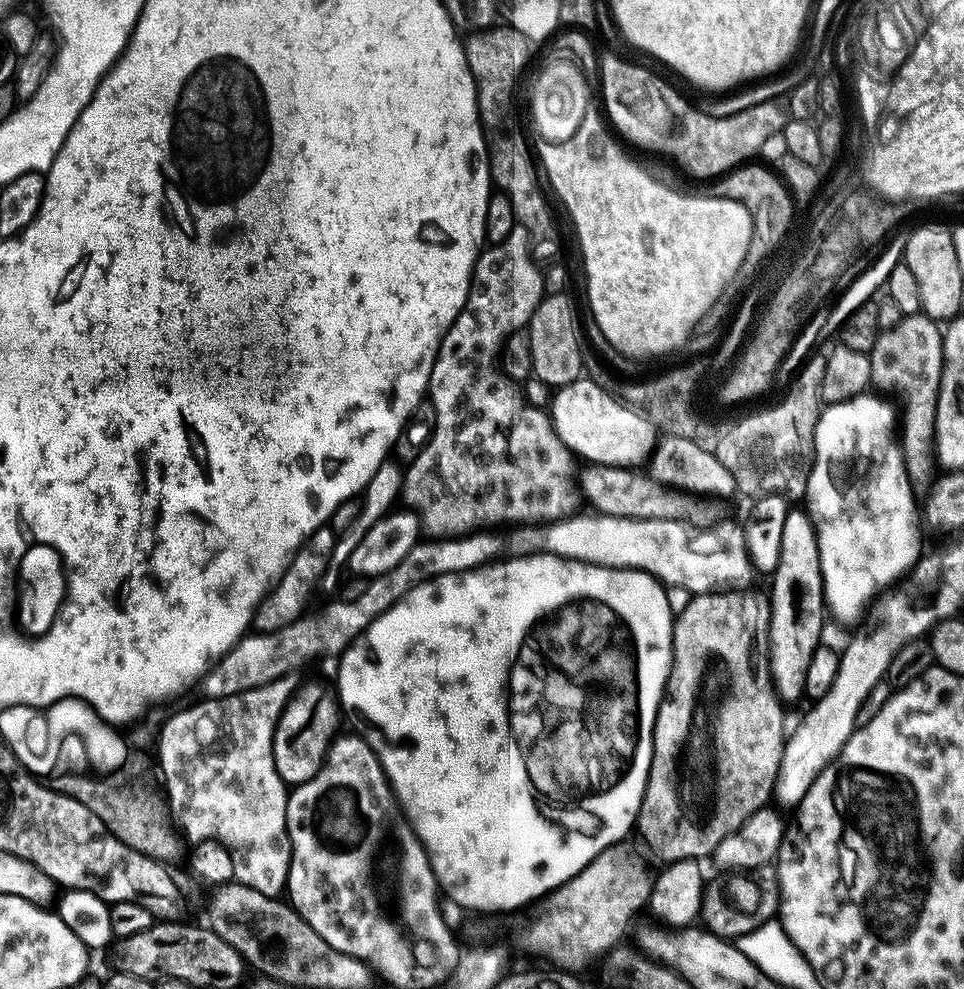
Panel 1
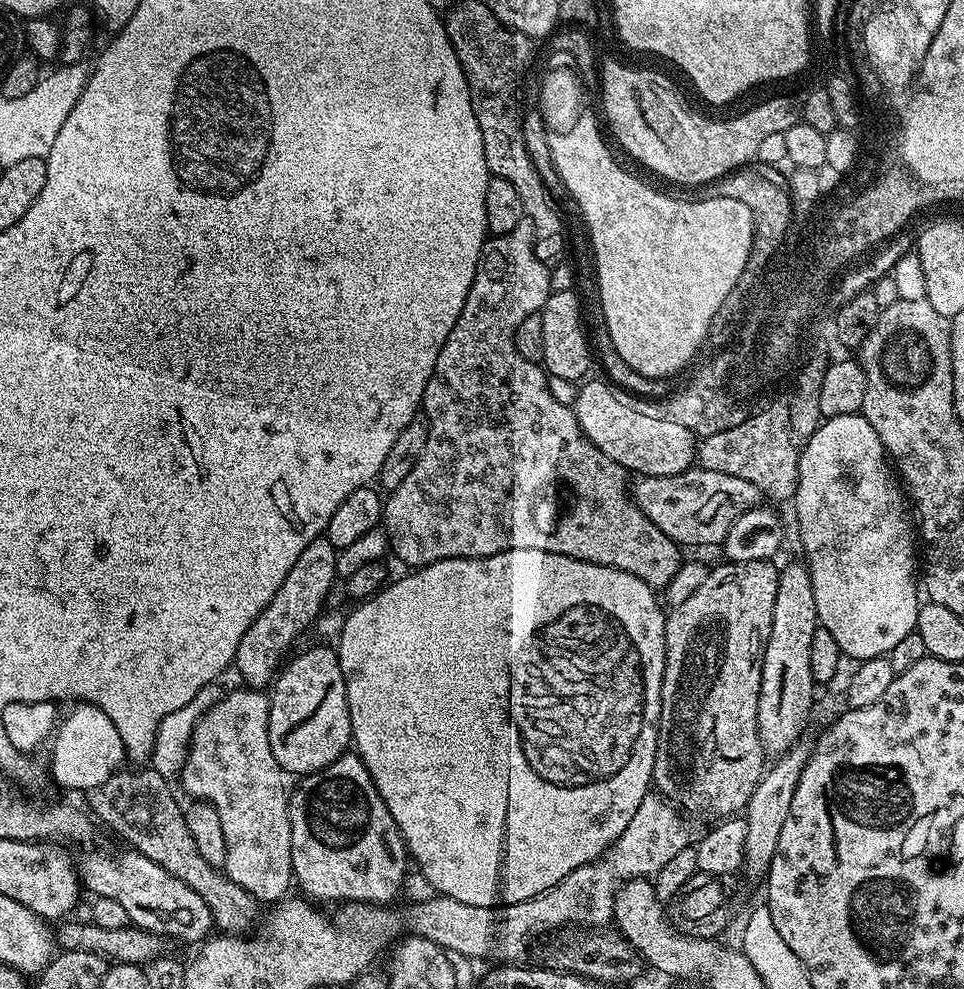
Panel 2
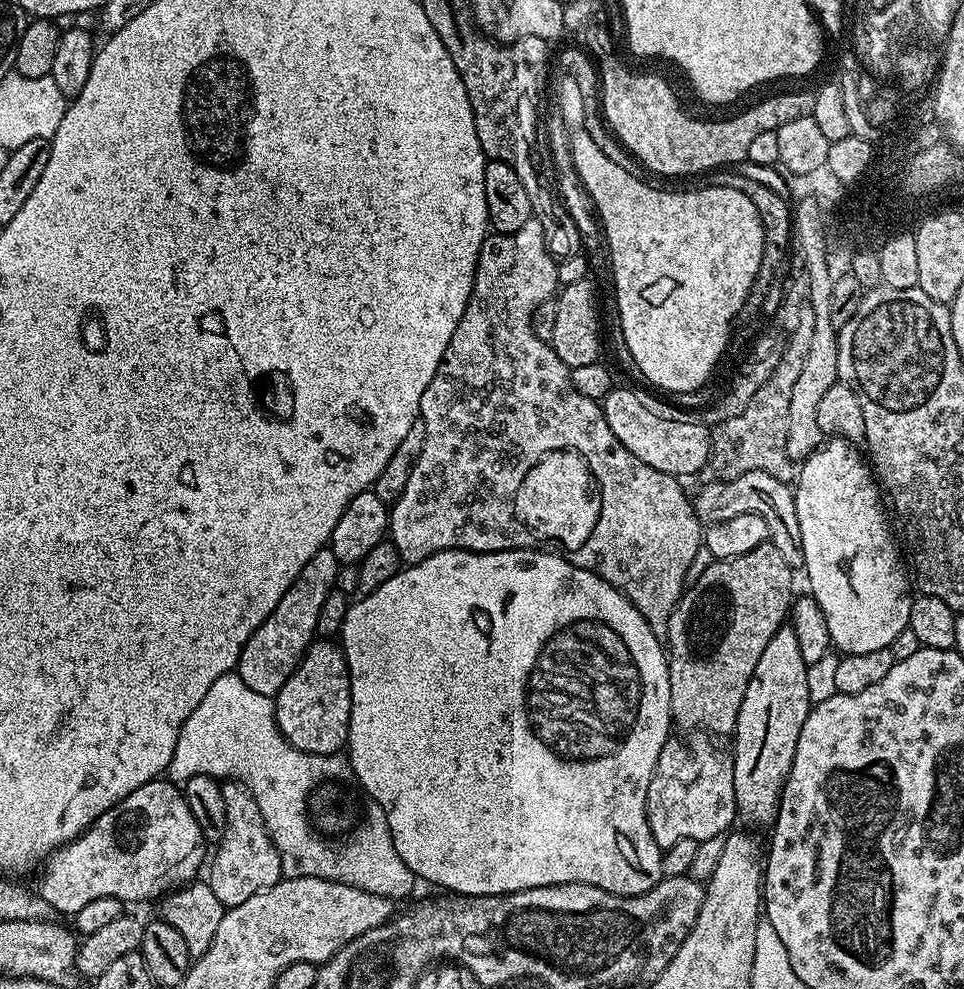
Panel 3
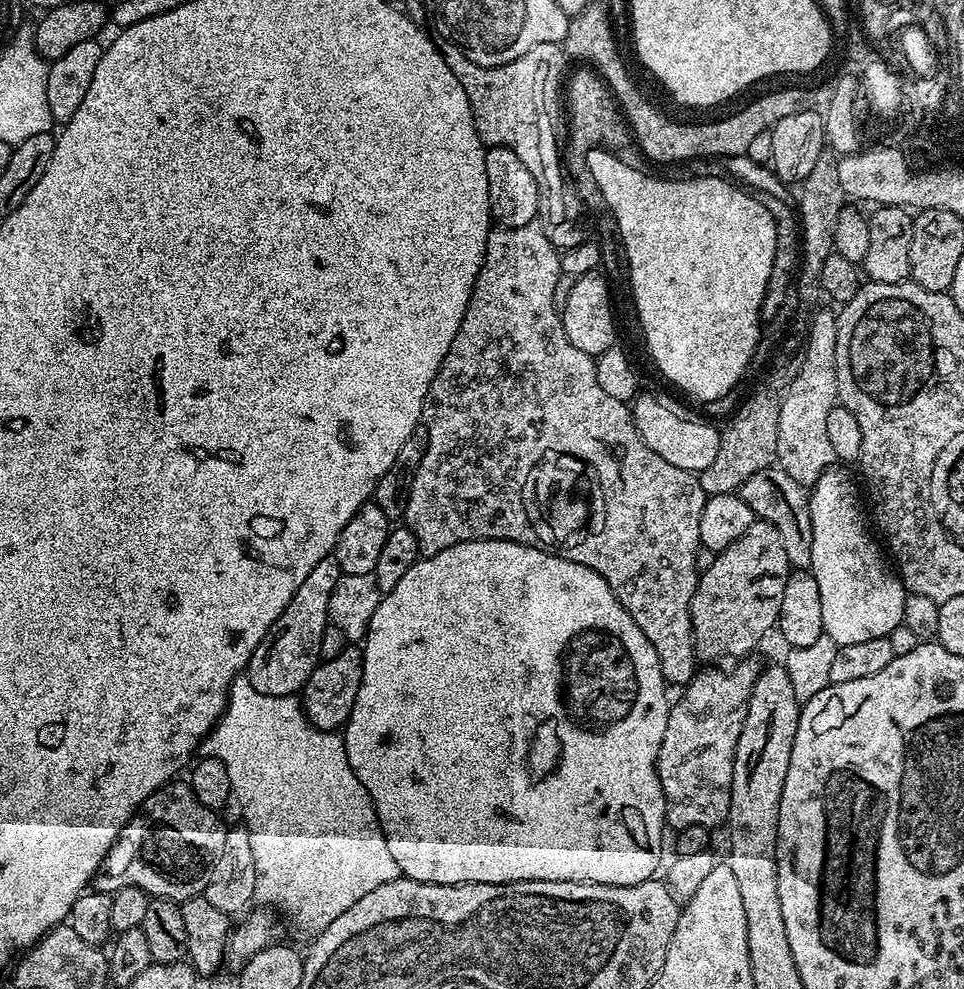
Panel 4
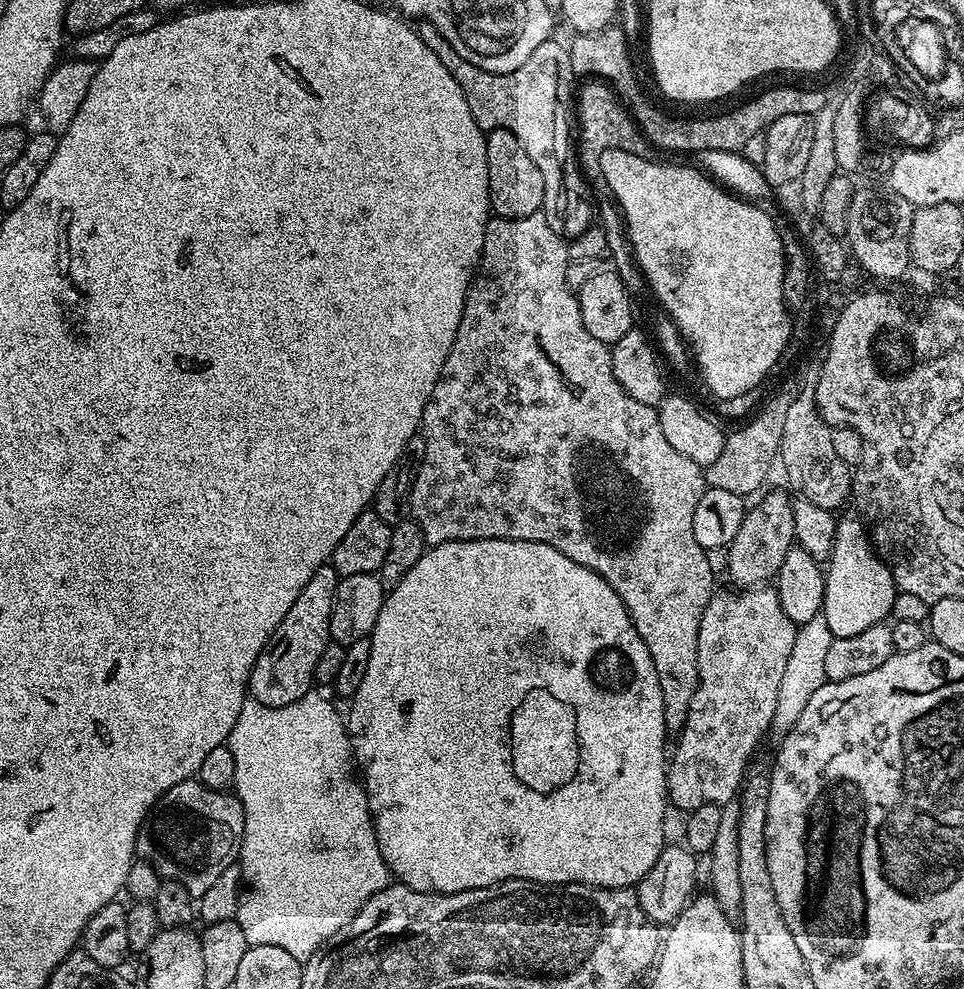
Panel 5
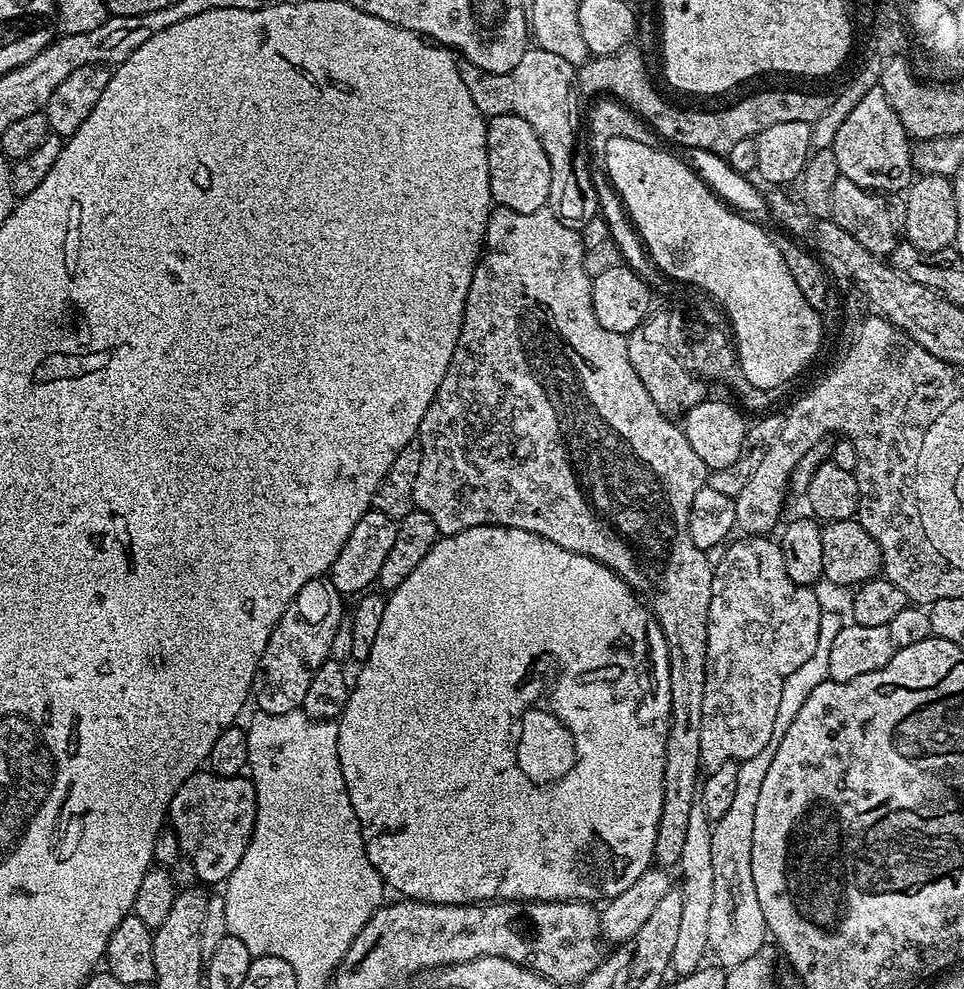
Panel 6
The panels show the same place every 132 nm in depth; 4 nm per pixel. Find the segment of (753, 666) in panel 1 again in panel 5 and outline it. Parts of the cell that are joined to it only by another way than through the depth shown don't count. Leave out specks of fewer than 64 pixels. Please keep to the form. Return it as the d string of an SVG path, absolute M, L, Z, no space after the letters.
M767 492L759 497L761 500L753 508L751 505L745 511L742 526L738 526L738 534L734 534L732 543L726 549L726 576L736 583L733 585L760 586L771 581L782 566L782 558L786 558L786 550L794 546L793 497L788 497L784 492Z

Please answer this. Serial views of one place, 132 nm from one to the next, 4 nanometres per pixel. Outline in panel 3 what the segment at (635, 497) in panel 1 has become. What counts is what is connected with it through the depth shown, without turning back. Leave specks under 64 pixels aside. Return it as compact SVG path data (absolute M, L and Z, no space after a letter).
M750 470L750 474L742 474L742 478L733 480L713 480L705 483L705 488L694 496L696 516L705 525L724 522L726 518L738 518L738 514L749 512L758 514L758 518L766 521L768 539L786 558L793 570L803 569L802 534L798 530L798 510L793 489L787 483L762 470Z

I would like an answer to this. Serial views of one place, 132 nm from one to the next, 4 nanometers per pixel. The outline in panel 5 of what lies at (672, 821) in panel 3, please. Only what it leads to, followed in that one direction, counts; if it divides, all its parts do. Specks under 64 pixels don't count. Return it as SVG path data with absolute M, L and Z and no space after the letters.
M748 586L743 590L732 590L736 592L717 591L710 598L706 610L702 614L702 626L698 626L698 690L694 690L694 698L690 698L690 710L686 714L683 732L679 733L676 749L671 749L670 763L667 765L668 774L668 798L673 809L681 808L684 814L693 812L698 806L707 804L733 803L741 791L749 771L748 759L756 752L760 739L769 735L771 719L774 718L778 703L778 689L781 688L782 674L785 673L786 662L789 661L790 650L794 647L794 640L798 629L797 624L786 618L786 610L782 610L782 602L778 598L775 587L772 586Z

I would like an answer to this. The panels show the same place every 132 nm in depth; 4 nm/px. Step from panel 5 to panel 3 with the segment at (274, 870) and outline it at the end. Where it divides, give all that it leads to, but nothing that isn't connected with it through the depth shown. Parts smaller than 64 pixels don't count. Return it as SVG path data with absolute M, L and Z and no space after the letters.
M233 670L222 674L222 678L218 678L218 682L214 682L214 686L210 686L210 690L206 690L206 698L202 698L202 702L198 702L198 706L194 709L194 714L190 714L190 718L186 718L186 722L181 726L178 734L178 742L174 746L174 754L170 758L170 766L166 773L167 779L173 782L183 782L190 776L197 776L198 774L206 774L207 776L214 776L217 778L235 778L239 783L245 784L250 790L250 794L254 798L254 802L258 802L258 810L262 810L262 820L266 822L266 830L268 837L274 842L278 854L280 855L280 867L285 877L290 876L313 876L314 878L322 878L323 880L333 880L334 882L342 882L343 884L352 884L358 890L366 890L370 894L378 894L386 897L387 900L399 902L403 896L408 896L415 890L418 885L418 878L410 870L410 866L406 866L406 862L402 862L402 857L399 856L398 850L394 850L394 838L390 834L390 826L386 822L386 814L381 808L374 803L369 803L368 817L359 821L358 827L351 833L350 838L345 844L332 844L336 842L329 842L321 833L317 832L308 811L308 802L315 788L320 787L325 782L340 782L343 781L343 776L349 775L350 765L343 755L328 755L306 753L300 749L296 749L285 738L279 730L278 722L275 718L275 699L266 694L258 694L258 690L250 690L250 686L246 686L246 682L242 682L240 673Z

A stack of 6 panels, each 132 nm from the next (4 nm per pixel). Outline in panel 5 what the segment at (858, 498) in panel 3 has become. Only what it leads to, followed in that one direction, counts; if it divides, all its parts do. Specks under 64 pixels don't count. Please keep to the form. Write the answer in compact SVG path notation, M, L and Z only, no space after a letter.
M837 519L832 554L826 561L822 613L835 638L850 638L850 634L862 634L870 626L885 623L892 616L898 593L892 571L876 555L867 527L856 520Z

